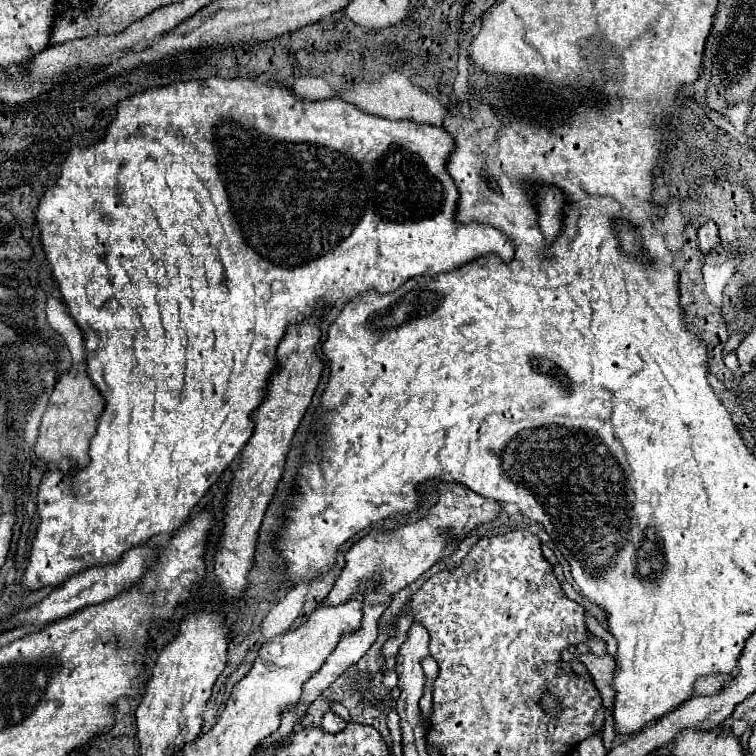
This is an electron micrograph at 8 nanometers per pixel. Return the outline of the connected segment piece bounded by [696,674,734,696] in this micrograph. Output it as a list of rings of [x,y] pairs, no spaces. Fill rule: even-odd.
[[[734,674],[728,676],[710,676],[710,678],[700,678],[696,682],[696,696],[708,696],[708,694],[716,694]]]

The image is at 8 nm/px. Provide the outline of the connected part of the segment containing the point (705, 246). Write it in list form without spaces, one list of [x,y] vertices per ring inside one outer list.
[[[706,222],[700,230],[698,230],[698,246],[700,246],[700,252],[702,254],[710,254],[716,244],[720,242],[720,236],[718,236],[718,226],[714,222]]]

